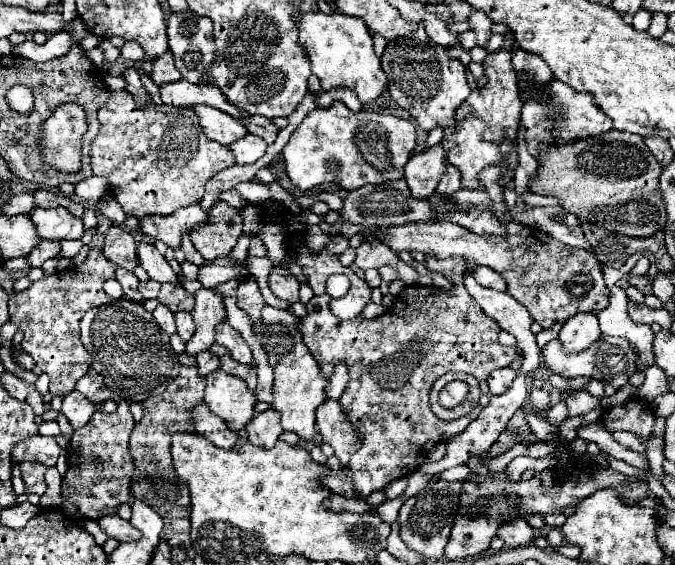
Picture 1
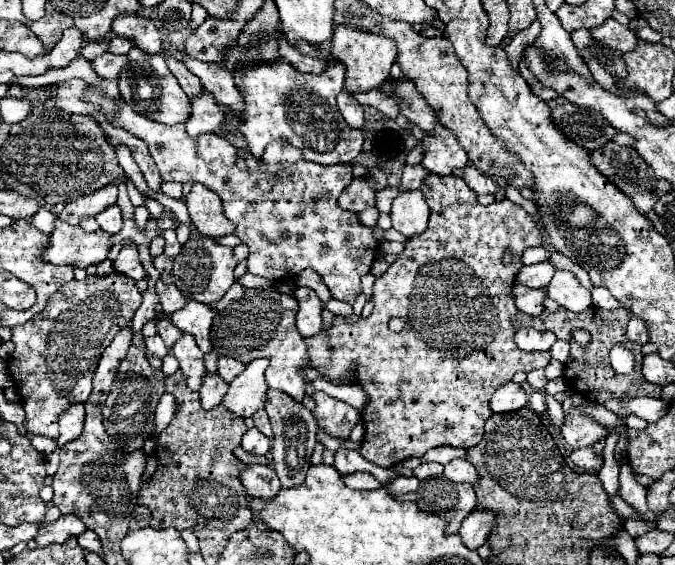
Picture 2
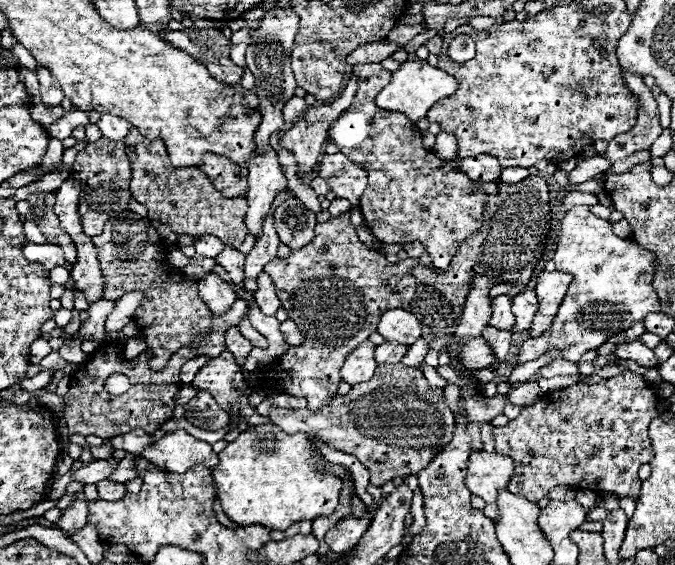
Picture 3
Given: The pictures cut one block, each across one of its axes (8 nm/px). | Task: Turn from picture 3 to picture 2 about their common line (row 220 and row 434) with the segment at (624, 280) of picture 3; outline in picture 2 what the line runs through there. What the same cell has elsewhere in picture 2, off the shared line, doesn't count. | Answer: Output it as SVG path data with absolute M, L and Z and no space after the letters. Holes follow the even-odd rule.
M576 396L572 398L572 408L566 412L566 420L562 424L562 436L564 440L576 450L582 446L592 446L594 442L608 436L608 430L598 424L592 416L588 416L584 410L584 398Z

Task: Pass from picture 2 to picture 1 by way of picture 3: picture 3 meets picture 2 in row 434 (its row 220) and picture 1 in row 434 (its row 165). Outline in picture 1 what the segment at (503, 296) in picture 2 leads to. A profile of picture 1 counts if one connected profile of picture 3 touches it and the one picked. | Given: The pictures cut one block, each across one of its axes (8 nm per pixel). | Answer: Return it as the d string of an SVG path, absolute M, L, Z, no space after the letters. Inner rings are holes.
M426 256L426 268L446 274L454 290L442 292L420 284L408 286L396 296L392 308L376 320L340 320L330 310L330 294L322 294L306 304L308 316L302 318L304 344L312 356L318 362L340 358L350 370L350 382L338 402L360 436L360 448L350 458L350 472L356 494L362 500L368 500L372 492L386 488L392 480L412 474L424 464L428 452L438 442L462 434L488 404L488 374L496 368L510 366L516 358L514 348L498 342L498 324L464 290L464 272L474 270L474 266L462 258L440 260ZM450 370L472 374L478 378L482 390L478 406L462 416L460 422L438 420L428 404L432 384Z

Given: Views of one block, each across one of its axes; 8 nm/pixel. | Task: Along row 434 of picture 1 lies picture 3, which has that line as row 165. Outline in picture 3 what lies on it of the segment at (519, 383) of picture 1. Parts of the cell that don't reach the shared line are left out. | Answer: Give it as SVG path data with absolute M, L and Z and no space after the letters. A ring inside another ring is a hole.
M484 154L460 160L458 168L474 182L494 182L500 178L502 172L498 160L494 156L484 156Z

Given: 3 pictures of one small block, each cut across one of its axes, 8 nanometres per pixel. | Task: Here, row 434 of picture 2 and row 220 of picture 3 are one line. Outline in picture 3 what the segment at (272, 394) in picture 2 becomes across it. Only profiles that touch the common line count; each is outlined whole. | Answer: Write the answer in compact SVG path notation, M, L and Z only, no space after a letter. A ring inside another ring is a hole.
M298 198L282 202L274 212L274 228L278 238L292 250L300 250L312 240L314 226L316 214L308 210Z

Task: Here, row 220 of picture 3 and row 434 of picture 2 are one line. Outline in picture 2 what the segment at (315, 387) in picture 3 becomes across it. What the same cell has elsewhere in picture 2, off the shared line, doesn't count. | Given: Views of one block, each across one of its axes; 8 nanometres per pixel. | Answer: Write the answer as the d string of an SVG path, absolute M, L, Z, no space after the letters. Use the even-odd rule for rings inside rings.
M314 392L312 398L316 402L316 410L312 414L318 422L318 428L332 438L350 438L352 428L360 420L360 410L352 408L346 402L330 398L324 392Z

